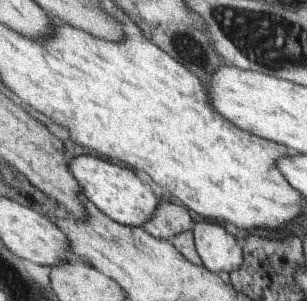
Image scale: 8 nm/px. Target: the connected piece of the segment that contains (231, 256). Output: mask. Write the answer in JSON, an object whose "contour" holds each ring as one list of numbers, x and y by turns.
{"contour":[[197,222,192,230,195,249,203,267,213,273,237,270,245,255,237,244,235,235,228,233,222,226,208,222]]}

